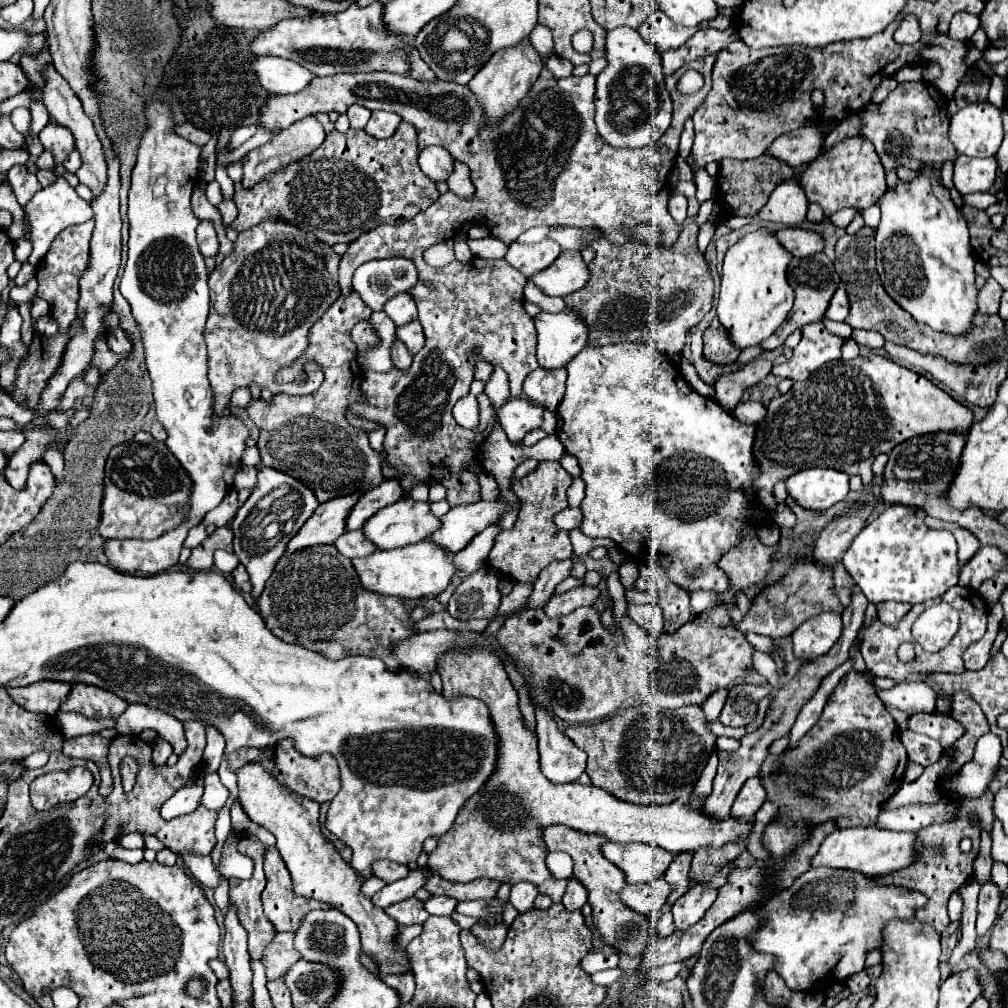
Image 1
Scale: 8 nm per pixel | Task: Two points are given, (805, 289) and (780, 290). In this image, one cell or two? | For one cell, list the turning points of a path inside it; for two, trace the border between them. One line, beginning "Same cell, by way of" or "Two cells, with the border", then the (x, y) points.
Two cells, with the border (760, 344), (770, 335), (773, 335), (778, 327), (783, 325), (788, 313), (792, 310), (795, 293), (793, 286), (790, 285), (787, 272), (793, 257)

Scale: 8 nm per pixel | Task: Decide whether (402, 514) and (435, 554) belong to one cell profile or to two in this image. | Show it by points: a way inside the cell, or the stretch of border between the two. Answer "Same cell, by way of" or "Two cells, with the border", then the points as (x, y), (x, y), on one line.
Two cells, with the border (379, 550), (399, 549), (402, 547), (407, 547), (408, 545), (415, 545), (420, 541), (425, 541), (426, 539), (430, 538)

